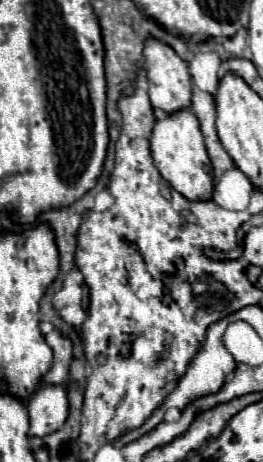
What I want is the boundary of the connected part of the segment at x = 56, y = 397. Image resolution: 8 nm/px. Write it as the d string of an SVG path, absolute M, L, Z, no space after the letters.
M42 385L28 401L28 437L46 437L62 429L68 417L68 395L58 385Z

